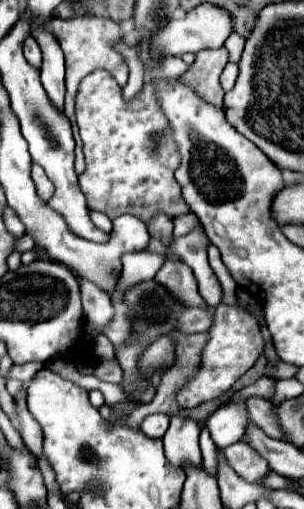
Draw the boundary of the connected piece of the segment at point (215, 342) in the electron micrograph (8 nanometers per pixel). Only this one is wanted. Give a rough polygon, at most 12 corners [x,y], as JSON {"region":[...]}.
{"region":[[219,304],[181,408],[225,394],[263,354],[251,314]]}

